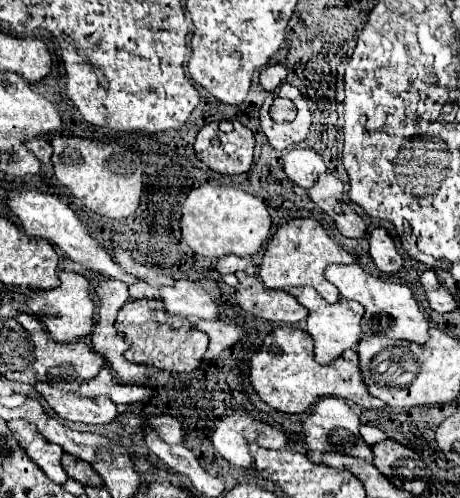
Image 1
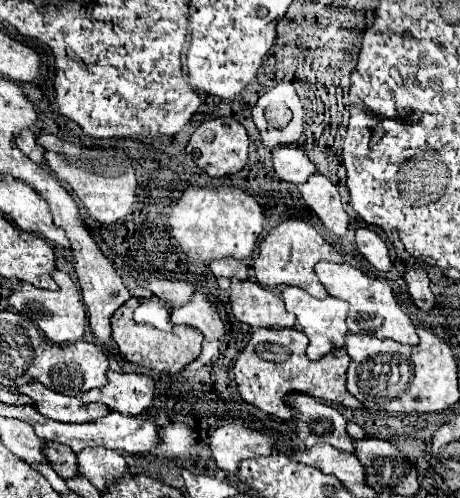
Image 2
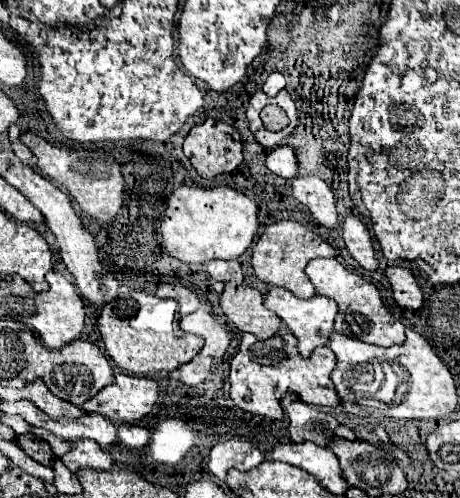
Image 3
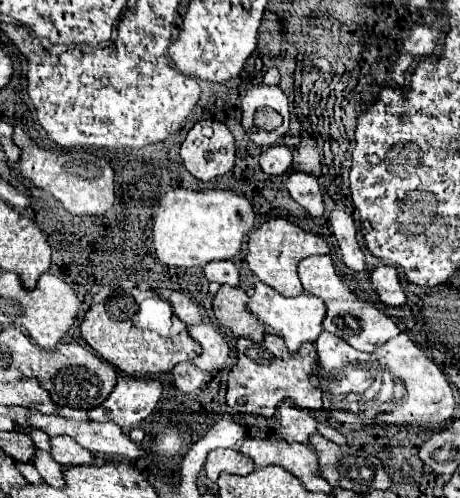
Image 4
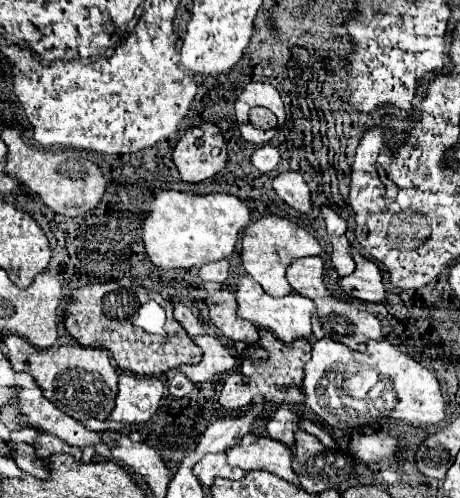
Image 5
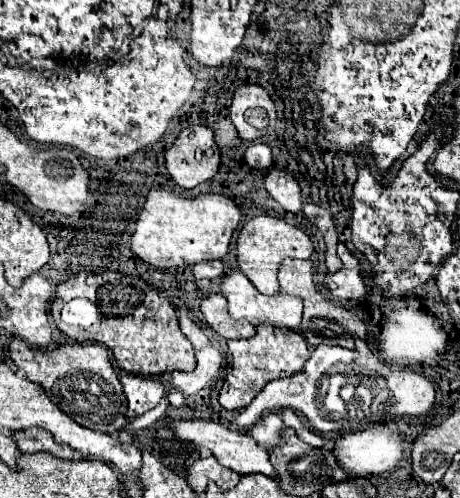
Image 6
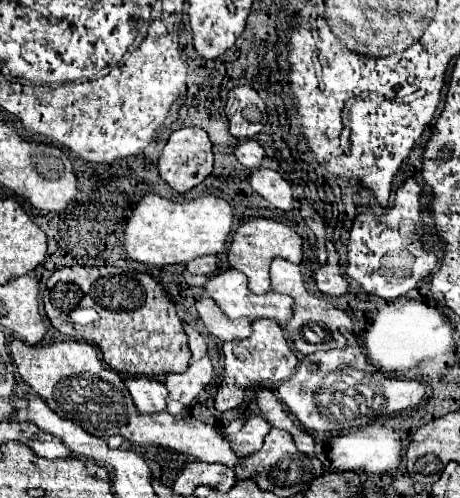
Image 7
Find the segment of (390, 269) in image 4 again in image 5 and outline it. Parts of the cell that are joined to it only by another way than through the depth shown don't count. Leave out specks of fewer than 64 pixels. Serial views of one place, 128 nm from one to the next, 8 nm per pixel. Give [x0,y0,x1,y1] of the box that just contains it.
[340,250,386,302]

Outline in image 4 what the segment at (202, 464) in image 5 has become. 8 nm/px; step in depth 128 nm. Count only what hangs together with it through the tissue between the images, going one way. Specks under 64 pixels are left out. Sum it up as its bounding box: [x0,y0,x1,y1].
[204,448,254,482]

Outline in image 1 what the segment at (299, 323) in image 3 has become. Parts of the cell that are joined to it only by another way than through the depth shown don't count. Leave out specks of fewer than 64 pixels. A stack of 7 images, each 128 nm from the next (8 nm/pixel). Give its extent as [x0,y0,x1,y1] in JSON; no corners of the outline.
[296,288,364,364]

